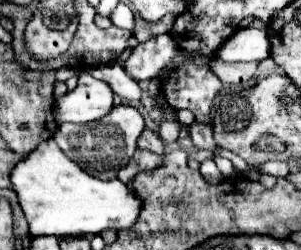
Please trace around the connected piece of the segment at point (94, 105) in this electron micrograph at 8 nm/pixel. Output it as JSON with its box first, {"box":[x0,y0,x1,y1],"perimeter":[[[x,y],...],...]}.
{"box":[54,73,112,123],"perimeter":[[[78,73],[78,85],[74,91],[64,93],[54,103],[54,119],[58,123],[90,123],[102,119],[110,109],[112,103],[112,89],[108,83],[94,79],[90,73]]]}

